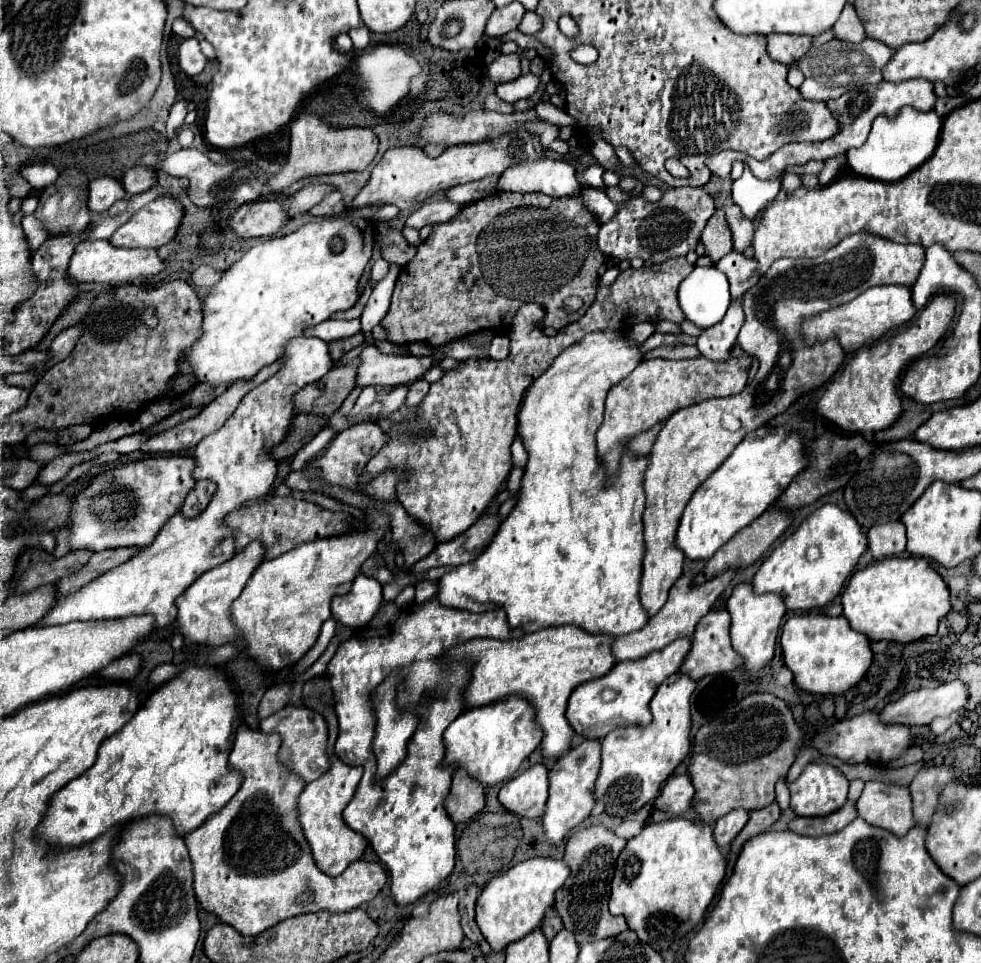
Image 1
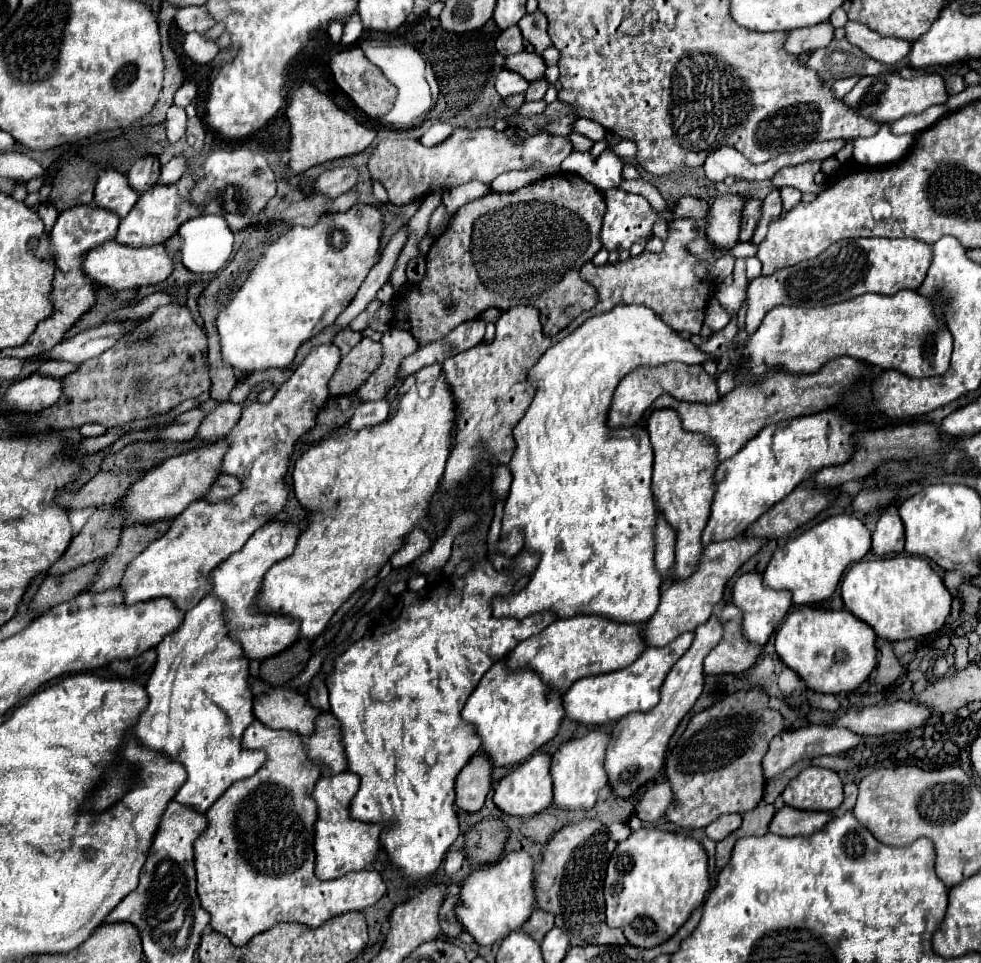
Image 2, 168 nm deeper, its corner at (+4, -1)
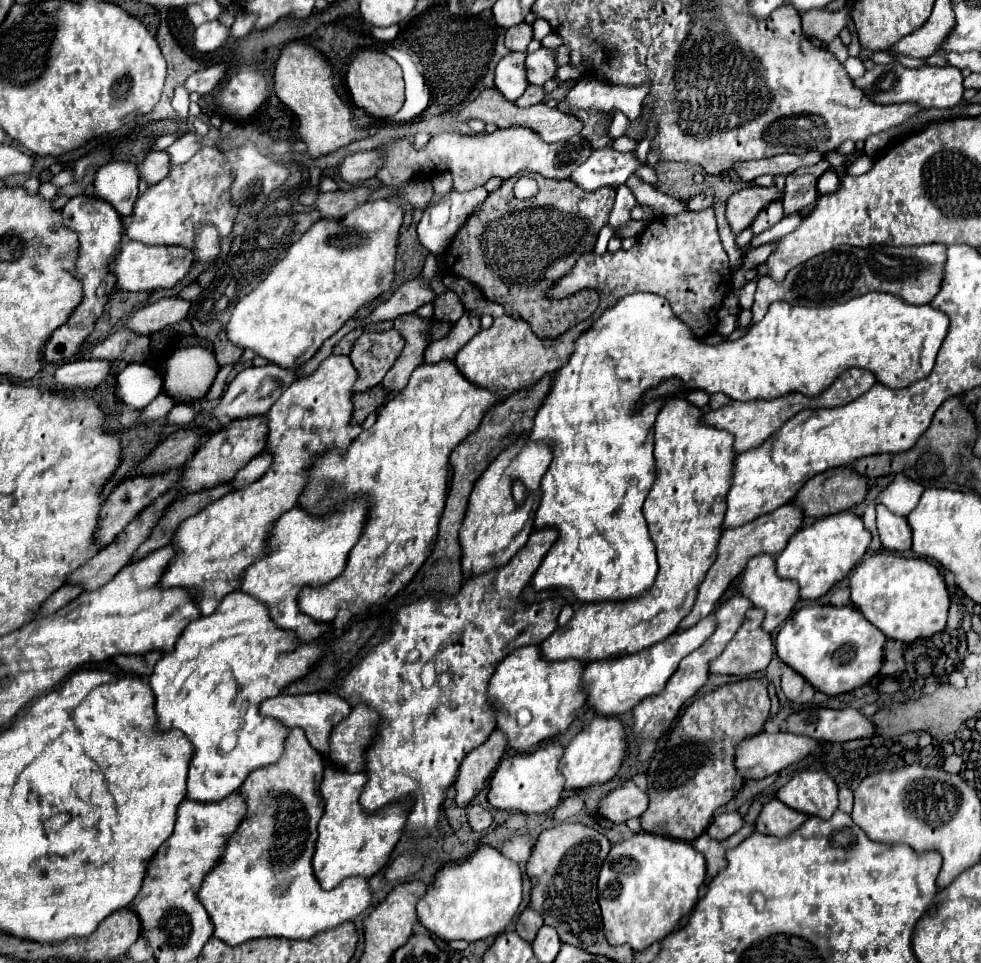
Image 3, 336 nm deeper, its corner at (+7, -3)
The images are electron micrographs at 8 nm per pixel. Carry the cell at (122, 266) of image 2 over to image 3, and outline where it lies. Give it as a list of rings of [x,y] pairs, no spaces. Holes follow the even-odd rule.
[[[122,240],[120,250],[110,262],[110,270],[116,276],[116,286],[120,290],[156,290],[172,288],[178,284],[190,270],[194,256],[184,246],[146,246],[132,240]]]

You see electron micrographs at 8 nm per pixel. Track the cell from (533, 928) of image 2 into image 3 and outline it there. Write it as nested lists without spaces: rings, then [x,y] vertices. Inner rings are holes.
[[[528,906],[528,908],[520,914],[520,918],[518,918],[516,932],[518,932],[520,938],[524,938],[526,942],[532,942],[542,924],[544,924],[544,922],[542,922],[542,916]]]

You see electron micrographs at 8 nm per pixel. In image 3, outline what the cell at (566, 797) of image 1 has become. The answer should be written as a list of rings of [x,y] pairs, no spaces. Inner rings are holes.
[[[596,716],[580,734],[572,738],[572,742],[564,748],[560,758],[560,774],[564,776],[564,792],[570,790],[586,790],[592,786],[606,784],[620,768],[626,756],[626,736],[624,728],[616,718]]]

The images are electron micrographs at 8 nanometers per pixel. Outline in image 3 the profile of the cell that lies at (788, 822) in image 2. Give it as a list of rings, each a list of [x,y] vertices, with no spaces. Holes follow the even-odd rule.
[[[770,800],[764,804],[758,820],[756,820],[756,832],[760,834],[770,834],[778,838],[786,838],[792,834],[798,826],[802,826],[808,820],[806,814],[796,812],[782,804],[780,800]]]

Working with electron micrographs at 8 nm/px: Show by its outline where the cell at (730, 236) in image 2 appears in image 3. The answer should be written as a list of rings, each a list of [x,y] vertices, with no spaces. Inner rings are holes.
[[[746,186],[734,192],[726,200],[726,222],[732,234],[740,234],[742,230],[746,230],[760,212],[760,208],[764,208],[764,204],[770,204],[772,200],[778,200],[780,196],[782,194],[776,190],[776,186]]]

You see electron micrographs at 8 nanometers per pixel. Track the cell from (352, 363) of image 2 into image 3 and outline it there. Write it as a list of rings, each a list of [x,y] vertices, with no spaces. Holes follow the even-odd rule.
[[[396,330],[362,334],[350,352],[350,360],[358,372],[354,392],[366,392],[368,388],[378,386],[402,348],[404,340]]]

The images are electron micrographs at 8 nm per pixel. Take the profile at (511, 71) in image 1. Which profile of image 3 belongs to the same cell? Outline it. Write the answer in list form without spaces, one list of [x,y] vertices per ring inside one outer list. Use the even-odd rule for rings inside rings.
[[[538,48],[536,52],[528,52],[528,56],[526,56],[528,84],[542,86],[546,80],[554,78],[554,72],[556,72],[554,54],[556,54],[556,50],[550,50],[550,48]]]

